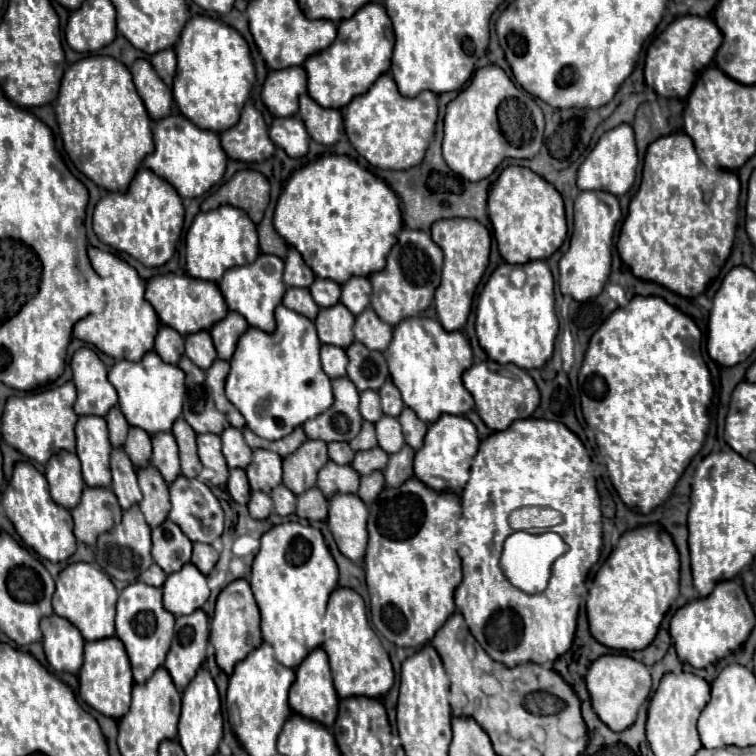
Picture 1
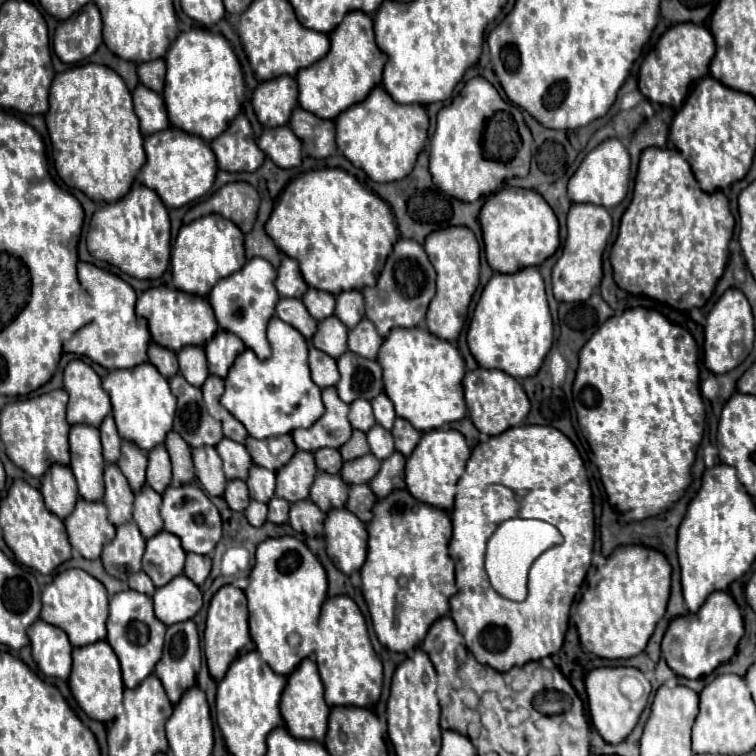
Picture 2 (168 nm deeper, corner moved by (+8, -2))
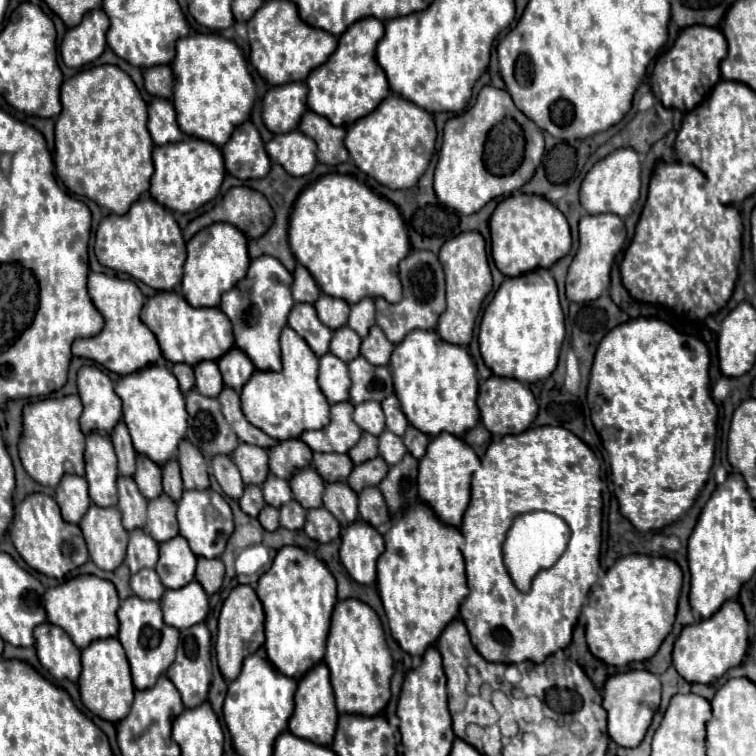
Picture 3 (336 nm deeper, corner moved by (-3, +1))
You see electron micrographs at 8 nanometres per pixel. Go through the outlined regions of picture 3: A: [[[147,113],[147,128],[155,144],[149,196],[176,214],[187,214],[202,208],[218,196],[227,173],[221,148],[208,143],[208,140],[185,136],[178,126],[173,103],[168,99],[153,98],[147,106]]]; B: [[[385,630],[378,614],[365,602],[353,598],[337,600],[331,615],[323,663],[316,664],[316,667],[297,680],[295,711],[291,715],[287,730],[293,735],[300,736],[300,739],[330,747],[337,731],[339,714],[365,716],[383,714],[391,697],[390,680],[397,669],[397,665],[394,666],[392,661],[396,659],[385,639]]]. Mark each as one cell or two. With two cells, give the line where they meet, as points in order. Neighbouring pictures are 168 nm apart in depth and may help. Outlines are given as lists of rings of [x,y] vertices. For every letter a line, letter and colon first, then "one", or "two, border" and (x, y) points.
A: two, border (185, 136), (178, 142), (161, 143), (155, 146)
B: two, border (323, 661), (328, 670), (335, 709), (339, 713)

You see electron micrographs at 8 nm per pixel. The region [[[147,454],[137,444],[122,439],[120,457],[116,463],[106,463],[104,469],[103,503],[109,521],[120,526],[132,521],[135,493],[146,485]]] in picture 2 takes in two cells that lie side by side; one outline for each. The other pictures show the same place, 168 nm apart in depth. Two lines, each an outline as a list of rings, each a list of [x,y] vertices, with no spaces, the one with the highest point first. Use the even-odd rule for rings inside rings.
[[[122,439],[120,457],[116,463],[134,493],[146,485],[147,454],[137,444]]]
[[[106,463],[104,487],[105,492],[102,501],[108,510],[109,521],[114,526],[132,521],[135,493],[117,463]]]

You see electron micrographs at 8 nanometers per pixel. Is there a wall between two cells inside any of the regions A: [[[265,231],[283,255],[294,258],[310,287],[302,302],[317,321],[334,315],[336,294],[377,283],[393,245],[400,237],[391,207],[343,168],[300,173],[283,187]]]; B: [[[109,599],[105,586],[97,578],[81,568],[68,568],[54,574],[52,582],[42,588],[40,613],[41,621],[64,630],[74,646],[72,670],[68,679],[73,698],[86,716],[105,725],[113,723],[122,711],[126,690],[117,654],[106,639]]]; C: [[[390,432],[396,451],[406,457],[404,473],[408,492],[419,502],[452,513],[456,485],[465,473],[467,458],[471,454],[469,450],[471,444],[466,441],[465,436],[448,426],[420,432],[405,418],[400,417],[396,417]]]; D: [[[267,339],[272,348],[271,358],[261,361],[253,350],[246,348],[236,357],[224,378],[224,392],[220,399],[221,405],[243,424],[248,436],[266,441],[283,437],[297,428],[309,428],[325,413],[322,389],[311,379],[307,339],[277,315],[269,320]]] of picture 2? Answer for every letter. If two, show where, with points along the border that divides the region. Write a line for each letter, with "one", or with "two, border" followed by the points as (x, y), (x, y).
A: two, border (310, 287), (323, 289), (335, 295)
B: two, border (105, 639), (89, 643), (74, 647)
C: two, border (422, 432), (415, 447), (407, 457)
D: one

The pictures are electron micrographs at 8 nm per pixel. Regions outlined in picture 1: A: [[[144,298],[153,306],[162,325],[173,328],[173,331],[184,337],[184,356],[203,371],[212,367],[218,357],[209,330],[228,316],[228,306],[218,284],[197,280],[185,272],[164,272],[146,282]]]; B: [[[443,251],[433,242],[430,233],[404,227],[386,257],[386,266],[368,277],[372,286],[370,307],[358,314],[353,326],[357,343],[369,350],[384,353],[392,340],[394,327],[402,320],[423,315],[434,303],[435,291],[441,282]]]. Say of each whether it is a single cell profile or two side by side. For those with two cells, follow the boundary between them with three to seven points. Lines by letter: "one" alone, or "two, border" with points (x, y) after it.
A: two, border (208, 331), (197, 331), (184, 337)
B: two, border (369, 307), (381, 318), (393, 327)

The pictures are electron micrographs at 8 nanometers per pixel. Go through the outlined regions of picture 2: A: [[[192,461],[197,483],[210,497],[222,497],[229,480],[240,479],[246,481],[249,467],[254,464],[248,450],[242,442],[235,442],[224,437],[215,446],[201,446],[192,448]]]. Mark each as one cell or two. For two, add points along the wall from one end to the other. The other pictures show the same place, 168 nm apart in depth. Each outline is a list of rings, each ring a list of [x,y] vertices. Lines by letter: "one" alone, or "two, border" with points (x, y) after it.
A: two, border (215, 446), (221, 461), (222, 472), (227, 481)

